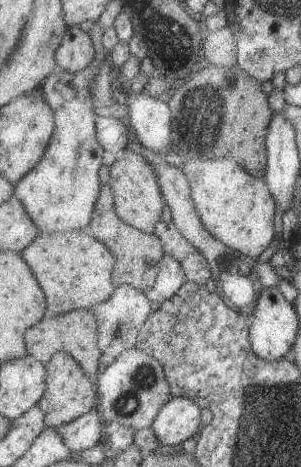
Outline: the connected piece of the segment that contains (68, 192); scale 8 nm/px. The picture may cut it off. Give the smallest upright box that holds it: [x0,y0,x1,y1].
[17,69,107,233]

